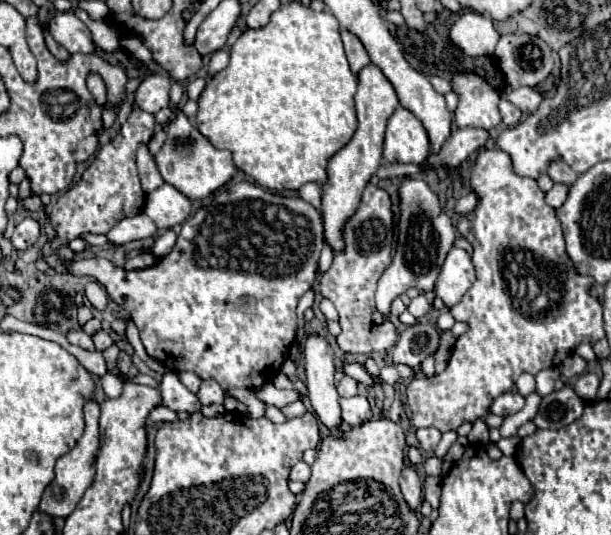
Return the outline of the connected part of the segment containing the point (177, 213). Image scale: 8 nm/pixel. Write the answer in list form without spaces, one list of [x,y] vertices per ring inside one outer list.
[[[168,183],[146,195],[144,213],[156,223],[158,229],[172,229],[174,225],[184,223],[190,211],[190,199]]]

